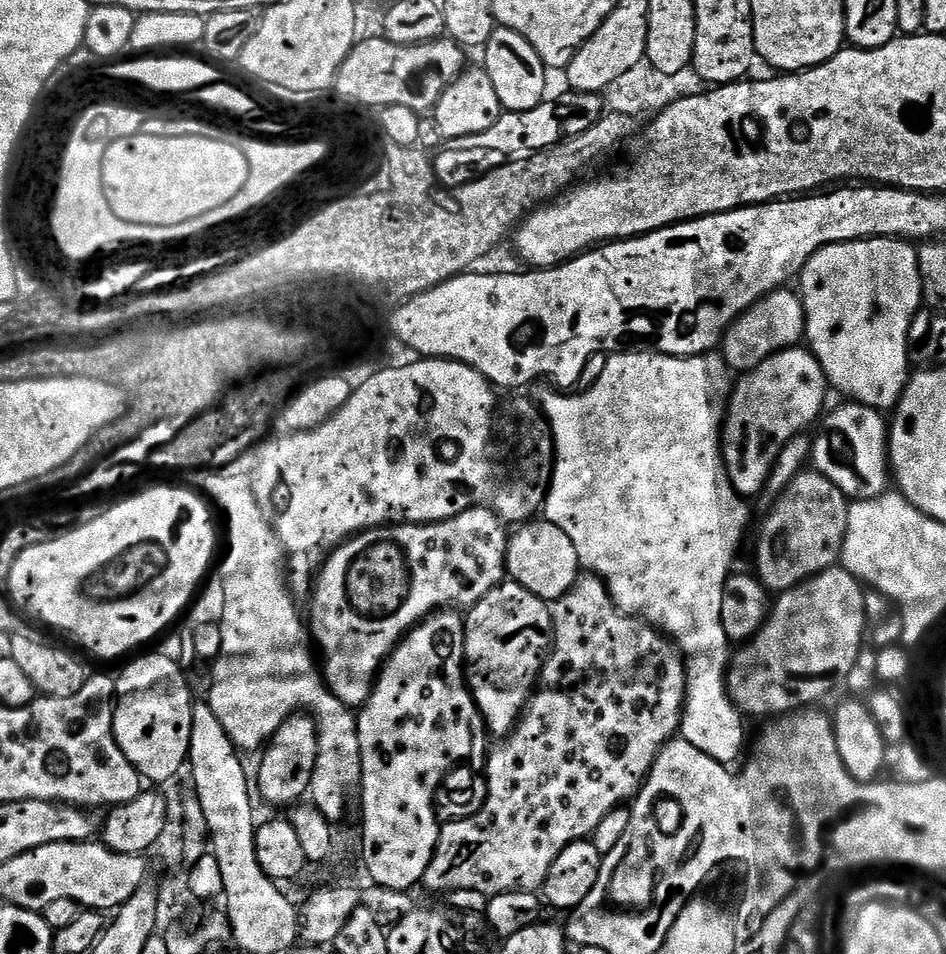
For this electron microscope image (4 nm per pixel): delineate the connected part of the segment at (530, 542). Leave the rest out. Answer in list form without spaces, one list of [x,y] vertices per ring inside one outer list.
[[[533,518],[511,533],[506,553],[506,572],[515,583],[521,584],[530,594],[551,602],[572,585],[582,565],[574,550],[574,542],[554,522]]]

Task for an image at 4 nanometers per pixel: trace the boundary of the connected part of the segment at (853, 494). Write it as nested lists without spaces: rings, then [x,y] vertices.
[[[844,402],[841,408],[830,412],[819,425],[816,441],[813,439],[810,444],[810,460],[815,471],[834,482],[849,498],[880,496],[889,491],[890,461],[886,447],[889,425],[885,417],[883,420],[877,409],[855,402]]]

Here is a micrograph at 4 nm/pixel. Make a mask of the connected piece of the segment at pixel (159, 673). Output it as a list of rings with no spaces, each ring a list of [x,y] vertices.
[[[140,656],[115,681],[112,733],[122,754],[145,781],[160,784],[185,767],[188,759],[194,698],[179,663],[168,656]]]

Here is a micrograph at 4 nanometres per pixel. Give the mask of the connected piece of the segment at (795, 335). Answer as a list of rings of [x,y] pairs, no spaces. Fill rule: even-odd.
[[[777,290],[740,313],[726,329],[722,355],[733,373],[743,374],[756,368],[775,352],[795,348],[805,339],[804,303],[795,291]]]

